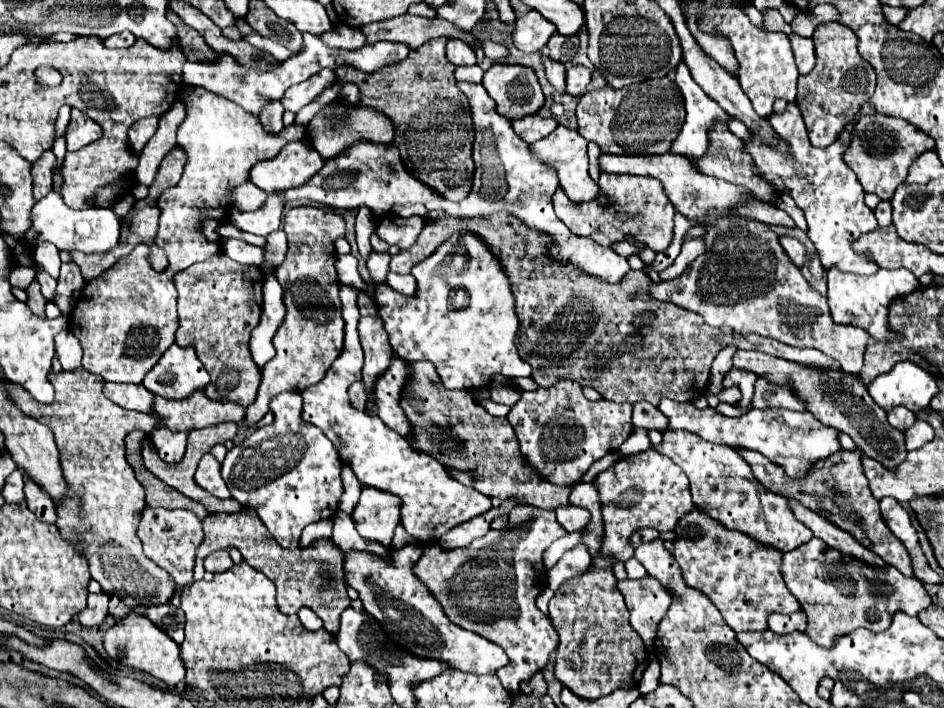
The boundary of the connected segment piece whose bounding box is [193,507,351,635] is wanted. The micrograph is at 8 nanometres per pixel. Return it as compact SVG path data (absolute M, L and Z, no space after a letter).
M243 509L241 513L211 513L203 519L203 531L205 541L197 549L197 563L195 563L195 581L201 581L205 575L203 561L209 553L217 549L229 549L235 547L241 551L245 561L261 571L265 577L269 577L277 587L277 607L285 615L297 613L301 607L313 609L325 623L325 629L329 633L337 633L341 613L351 605L351 599L347 595L347 581L343 571L343 551L331 541L321 539L315 541L309 549L285 549L281 547L273 537L269 537L265 525L261 525L261 519L253 509Z

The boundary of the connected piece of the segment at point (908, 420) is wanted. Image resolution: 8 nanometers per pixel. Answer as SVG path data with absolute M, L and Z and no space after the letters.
M897 407L897 409L887 411L887 419L889 419L891 427L895 427L899 431L905 431L905 429L909 429L915 423L915 413L911 413L905 407Z

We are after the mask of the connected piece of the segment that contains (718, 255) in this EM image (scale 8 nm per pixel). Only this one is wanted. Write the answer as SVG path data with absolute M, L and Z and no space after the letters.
M671 151L663 155L601 155L599 171L657 177L665 185L675 209L689 221L703 223L707 227L703 235L705 253L701 253L679 279L651 283L653 297L703 315L705 323L711 327L729 327L735 333L757 333L791 347L813 347L837 359L847 373L855 375L861 371L869 337L867 331L833 323L827 299L819 295L819 291L815 291L801 271L789 261L781 249L779 237L769 225L725 213L725 208L761 199L733 183L695 171L687 157Z

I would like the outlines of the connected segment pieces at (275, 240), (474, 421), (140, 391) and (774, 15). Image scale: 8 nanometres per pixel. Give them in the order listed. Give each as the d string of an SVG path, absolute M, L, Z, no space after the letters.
M279 229L275 233L271 233L267 237L267 245L263 247L265 249L265 261L263 261L263 267L265 269L277 269L283 261L285 261L285 253L287 253L287 239L285 239L285 233Z
M429 361L409 363L409 385L405 387L405 393L401 393L401 409L409 417L409 423L413 423L413 437L417 437L415 451L433 455L433 459L441 465L449 465L449 469L469 469L473 477L477 477L477 481L473 481L475 489L483 495L499 497L503 501L517 497L517 501L539 509L569 505L571 487L541 481L541 477L521 461L521 449L517 449L517 437L507 417L489 415L473 401L469 391L445 389Z
M107 383L103 387L107 399L117 403L119 407L133 409L139 413L155 415L153 413L153 393L149 393L143 385L129 385L129 383Z
M775 9L765 11L763 17L765 17L765 29L767 29L767 31L781 31L781 33L787 33L787 35L793 33L791 27L783 21L781 13L777 13Z

